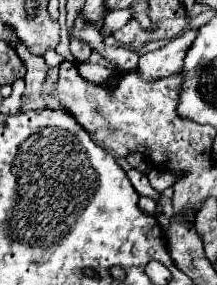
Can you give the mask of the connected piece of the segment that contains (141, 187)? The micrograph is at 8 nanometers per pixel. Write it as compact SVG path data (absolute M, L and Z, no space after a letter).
M132 168L132 170L128 170L128 178L130 178L130 182L134 184L134 188L136 188L136 192L140 196L148 196L148 198L154 198L156 202L160 202L160 194L150 186L146 174L142 174L142 172L138 172L138 170Z

